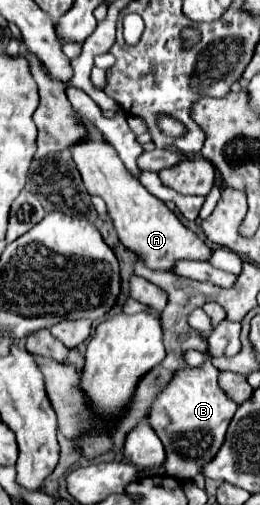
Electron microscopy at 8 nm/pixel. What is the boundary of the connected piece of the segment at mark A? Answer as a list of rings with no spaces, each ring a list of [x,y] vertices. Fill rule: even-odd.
[[[87,123],[87,129],[89,137],[71,149],[73,161],[81,173],[85,189],[91,195],[99,195],[107,203],[107,213],[115,225],[119,241],[133,251],[137,259],[143,259],[145,267],[159,271],[173,271],[175,263],[181,259],[209,261],[213,249],[207,247],[207,243],[203,243],[191,229],[187,229],[163,201],[153,197],[137,179],[131,177],[117,151],[103,139],[95,125]]]

